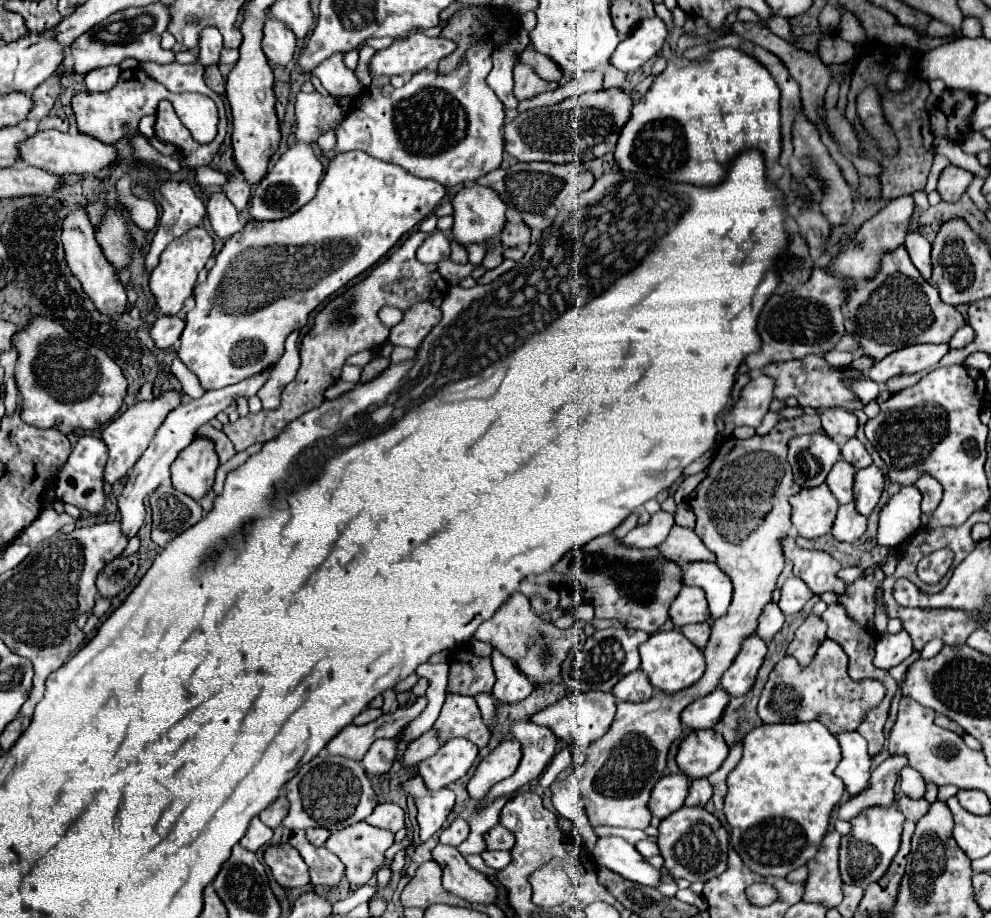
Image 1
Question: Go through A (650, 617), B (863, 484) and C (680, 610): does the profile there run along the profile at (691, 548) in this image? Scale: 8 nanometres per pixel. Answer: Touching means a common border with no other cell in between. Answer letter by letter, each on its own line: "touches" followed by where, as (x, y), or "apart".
A: touches (668, 558)
B: apart
C: apart

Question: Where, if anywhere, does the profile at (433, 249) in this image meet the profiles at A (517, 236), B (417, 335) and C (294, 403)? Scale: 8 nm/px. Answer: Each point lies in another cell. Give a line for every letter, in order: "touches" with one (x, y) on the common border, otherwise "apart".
A: apart
B: apart
C: touches (416, 250)

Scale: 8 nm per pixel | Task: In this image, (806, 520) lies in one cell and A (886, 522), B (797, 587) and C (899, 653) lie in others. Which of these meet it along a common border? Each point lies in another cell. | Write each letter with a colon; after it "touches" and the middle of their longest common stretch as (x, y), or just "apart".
A: apart
B: apart
C: apart

